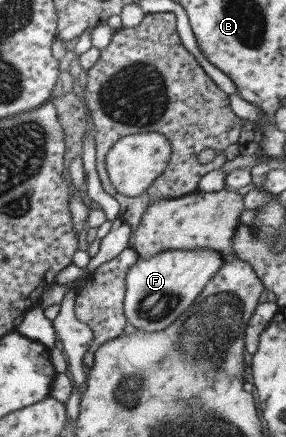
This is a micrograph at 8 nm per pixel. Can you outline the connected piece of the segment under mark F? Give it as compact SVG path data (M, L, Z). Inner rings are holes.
M170 249L150 258L139 257L127 274L126 319L137 330L158 332L185 313L205 285L223 266L221 254L210 249Z

